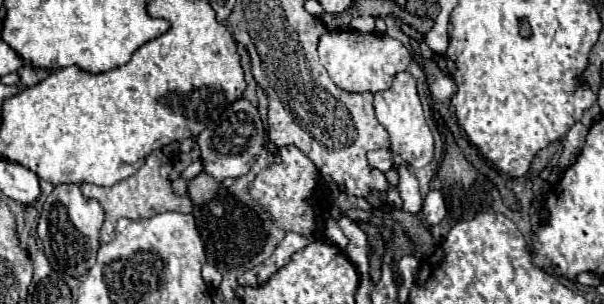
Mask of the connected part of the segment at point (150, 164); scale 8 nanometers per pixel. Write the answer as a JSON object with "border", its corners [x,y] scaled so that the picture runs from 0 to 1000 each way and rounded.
{"border":[[[260,490],[253,497],[240,543],[220,569],[217,582],[184,609],[184,615],[164,615],[154,602],[134,602],[134,635],[147,655],[161,655],[167,668],[167,681],[174,688],[174,734],[167,753],[167,799],[180,799],[187,786],[187,760],[190,740],[200,714],[214,714],[214,720],[247,720],[257,714],[263,701],[273,694],[293,694],[293,701],[316,701],[320,694],[320,668],[313,648],[293,648],[283,628],[283,602],[280,602],[280,563],[283,563],[283,530]]]}

